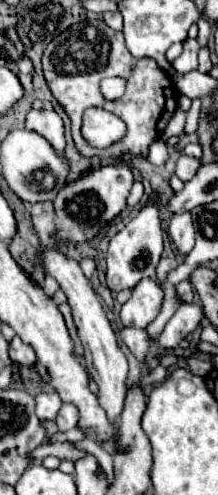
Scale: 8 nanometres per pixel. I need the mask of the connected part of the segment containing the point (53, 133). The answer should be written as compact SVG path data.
M30 109L26 115L26 129L40 133L42 137L46 137L50 141L50 145L58 153L64 153L64 147L66 147L64 123L62 123L62 117L54 109L50 109L50 111Z

